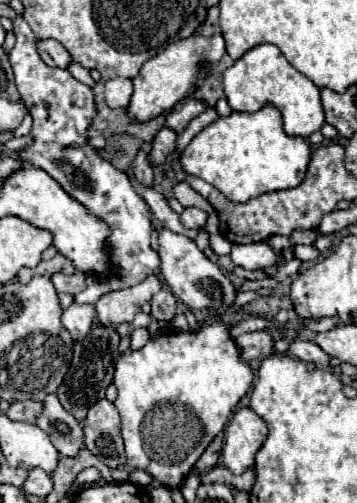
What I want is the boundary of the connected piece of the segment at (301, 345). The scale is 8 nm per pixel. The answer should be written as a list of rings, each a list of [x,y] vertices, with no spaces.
[[[293,340],[289,342],[289,354],[293,354],[295,358],[303,360],[303,362],[313,362],[315,366],[329,366],[329,356],[315,344],[309,340]]]

